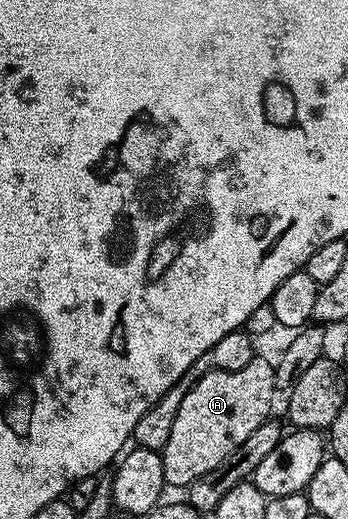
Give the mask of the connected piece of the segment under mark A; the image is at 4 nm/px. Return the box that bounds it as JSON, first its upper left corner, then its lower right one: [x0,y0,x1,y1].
[162,357,278,488]

